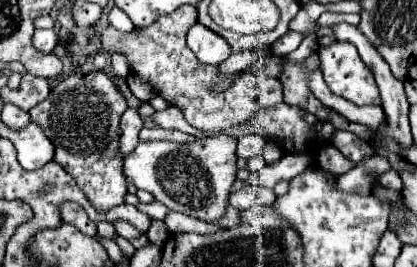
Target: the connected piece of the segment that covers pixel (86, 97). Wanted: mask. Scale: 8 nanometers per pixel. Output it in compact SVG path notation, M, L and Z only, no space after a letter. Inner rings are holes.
M104 72L70 74L52 88L48 98L30 110L32 122L44 128L56 146L54 160L68 170L90 204L98 212L108 212L124 204L128 194L122 172L122 158L118 154L120 116L128 106L116 90L112 78Z

